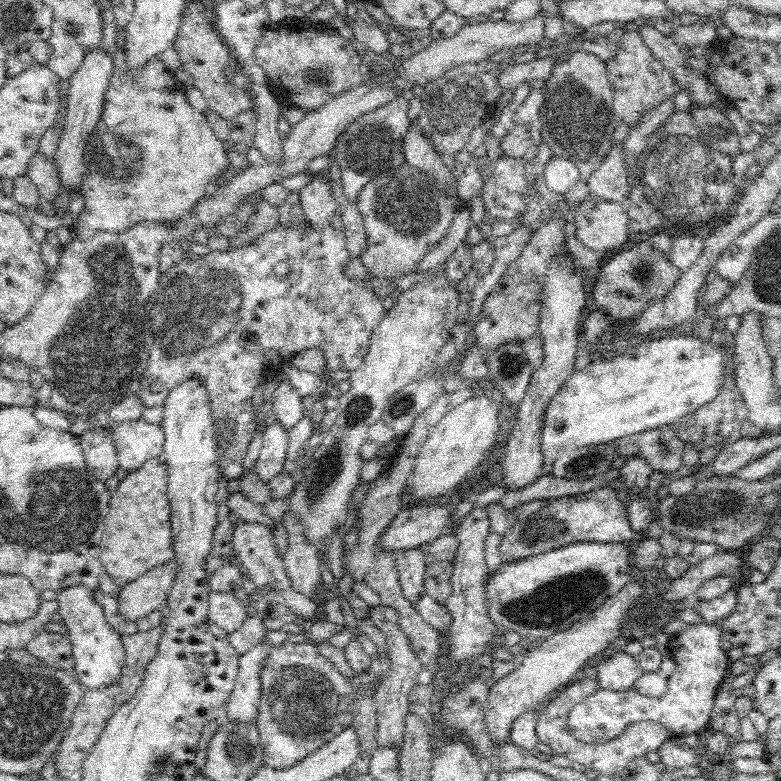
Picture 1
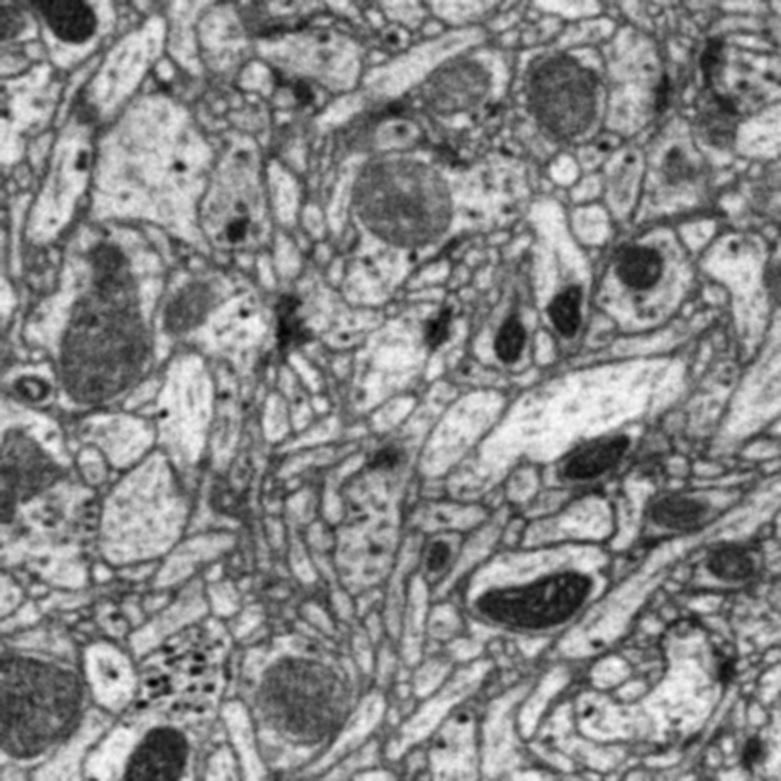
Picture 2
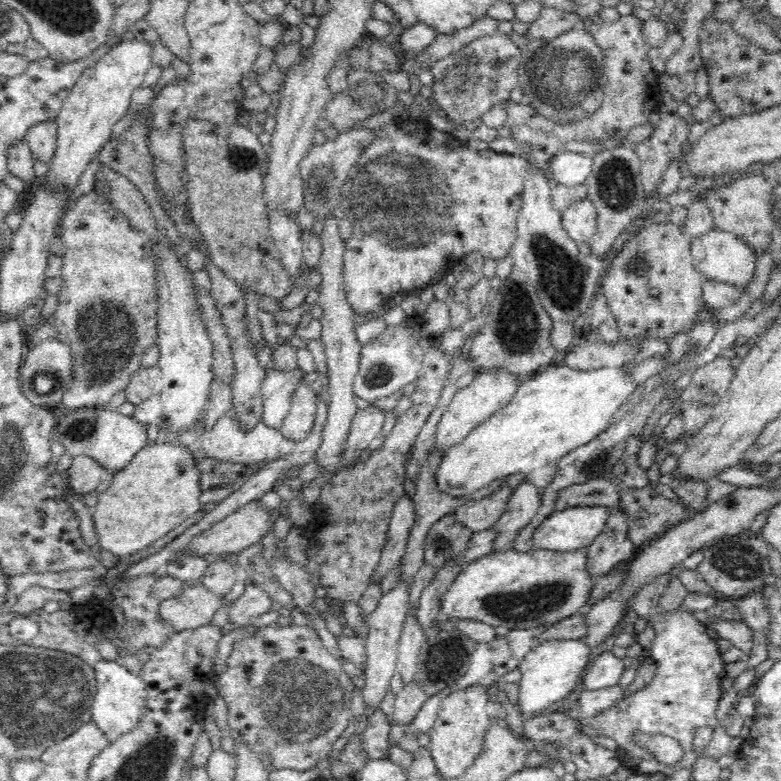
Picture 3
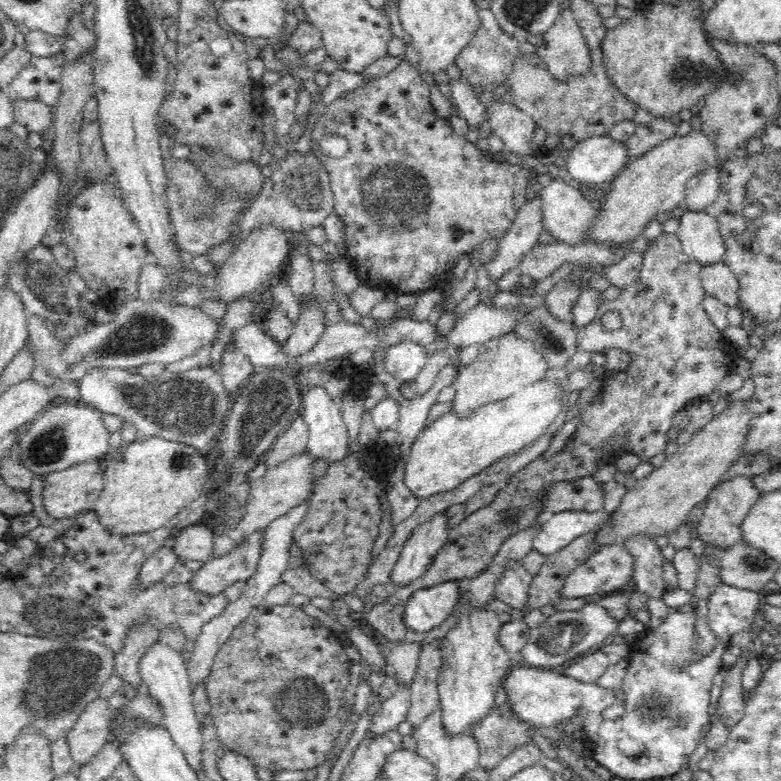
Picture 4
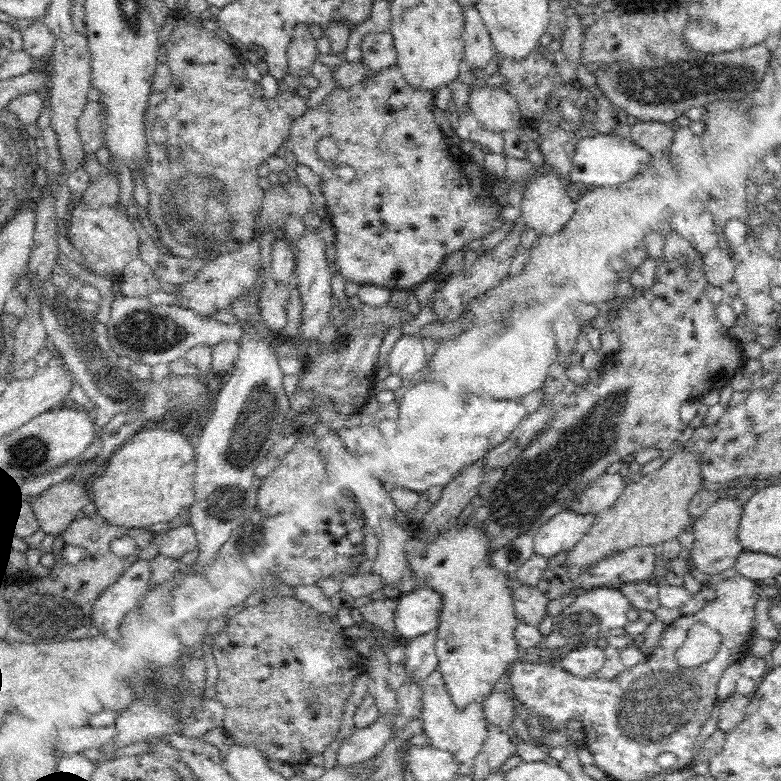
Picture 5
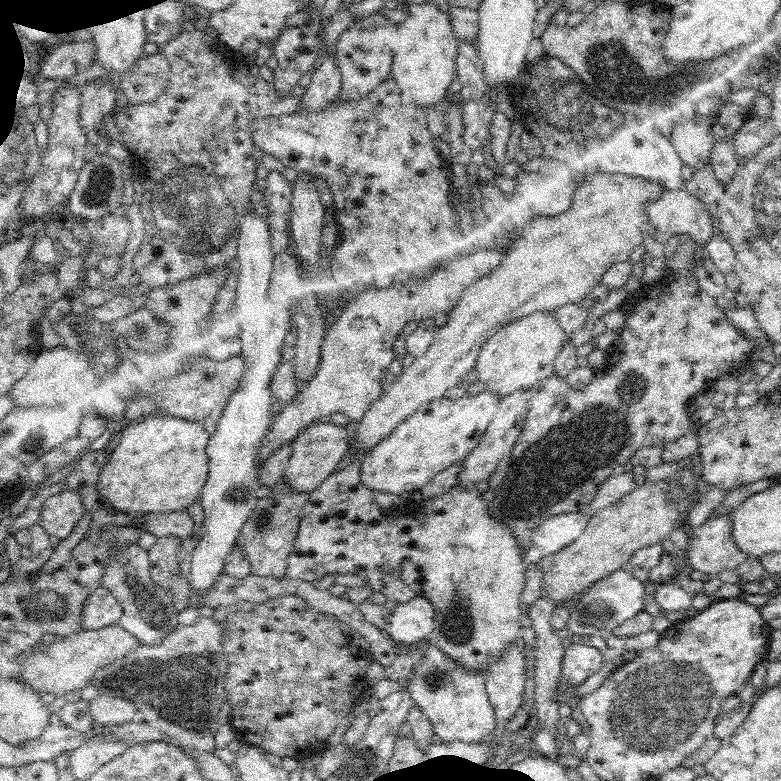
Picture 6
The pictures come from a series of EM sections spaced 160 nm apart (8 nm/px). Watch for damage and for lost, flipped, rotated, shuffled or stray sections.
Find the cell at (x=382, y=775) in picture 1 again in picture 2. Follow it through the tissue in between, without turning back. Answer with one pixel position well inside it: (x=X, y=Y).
(x=466, y=682)

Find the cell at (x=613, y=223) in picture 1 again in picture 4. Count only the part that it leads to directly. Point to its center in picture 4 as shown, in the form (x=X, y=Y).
(x=568, y=216)

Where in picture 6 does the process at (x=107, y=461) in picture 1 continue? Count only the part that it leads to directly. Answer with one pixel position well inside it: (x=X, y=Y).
(x=60, y=515)

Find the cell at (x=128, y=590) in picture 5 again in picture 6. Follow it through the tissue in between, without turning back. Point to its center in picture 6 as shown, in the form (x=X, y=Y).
(x=101, y=609)

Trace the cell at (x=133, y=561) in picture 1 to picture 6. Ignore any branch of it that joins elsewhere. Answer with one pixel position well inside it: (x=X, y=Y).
(x=161, y=464)

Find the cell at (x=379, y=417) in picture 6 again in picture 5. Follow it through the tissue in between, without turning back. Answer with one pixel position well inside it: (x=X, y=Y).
(x=612, y=225)

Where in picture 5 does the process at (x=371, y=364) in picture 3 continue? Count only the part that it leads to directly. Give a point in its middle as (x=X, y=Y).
(x=408, y=357)

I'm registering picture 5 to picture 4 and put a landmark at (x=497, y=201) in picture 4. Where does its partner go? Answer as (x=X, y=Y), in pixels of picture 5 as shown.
(x=493, y=204)

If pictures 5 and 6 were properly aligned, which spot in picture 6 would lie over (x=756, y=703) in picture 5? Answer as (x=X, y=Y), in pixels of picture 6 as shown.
(x=759, y=702)

